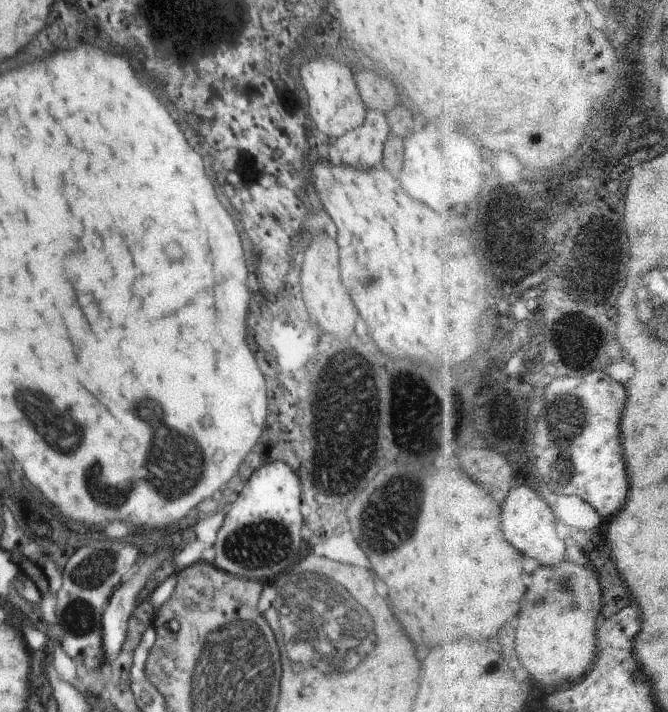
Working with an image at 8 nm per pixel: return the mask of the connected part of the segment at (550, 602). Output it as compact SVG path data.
M566 561L558 568L542 566L528 578L530 590L524 596L510 650L517 665L524 666L534 681L544 686L574 685L589 673L590 664L598 654L598 618L602 614L602 584L600 574L592 568Z

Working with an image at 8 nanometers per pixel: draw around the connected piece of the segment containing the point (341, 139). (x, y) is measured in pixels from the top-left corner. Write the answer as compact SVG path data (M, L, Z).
M368 108L362 126L336 137L335 146L344 166L370 168L378 164L390 133L384 114Z

